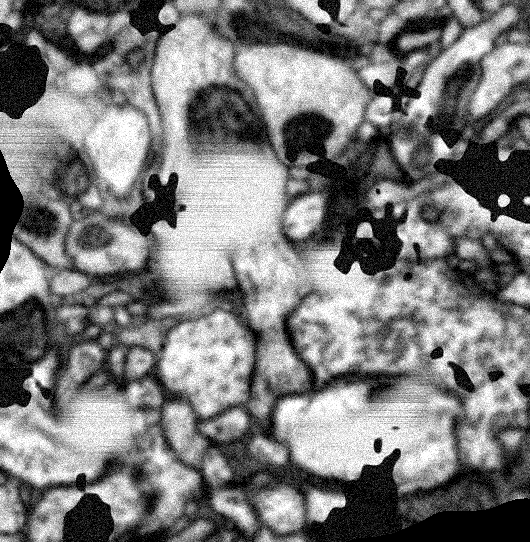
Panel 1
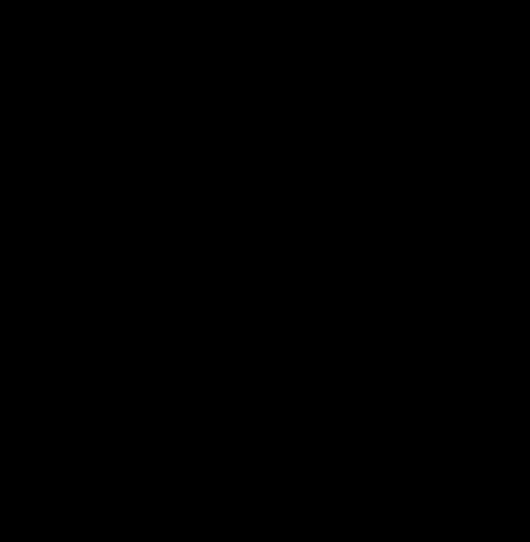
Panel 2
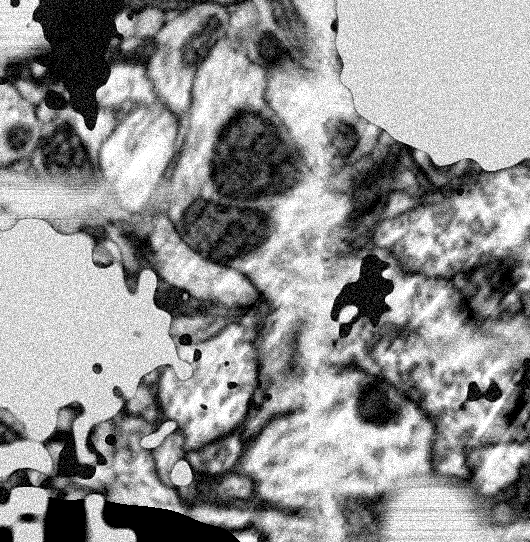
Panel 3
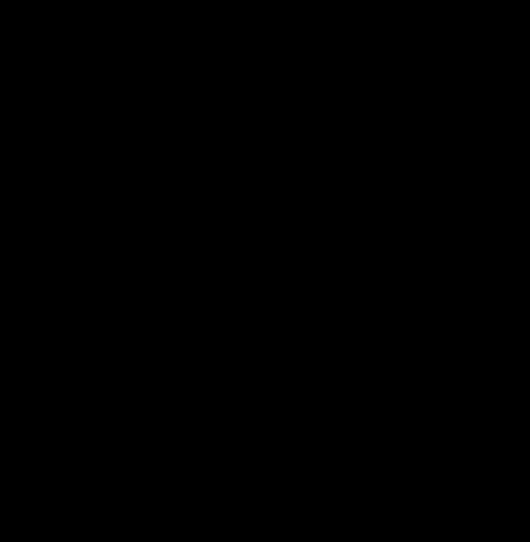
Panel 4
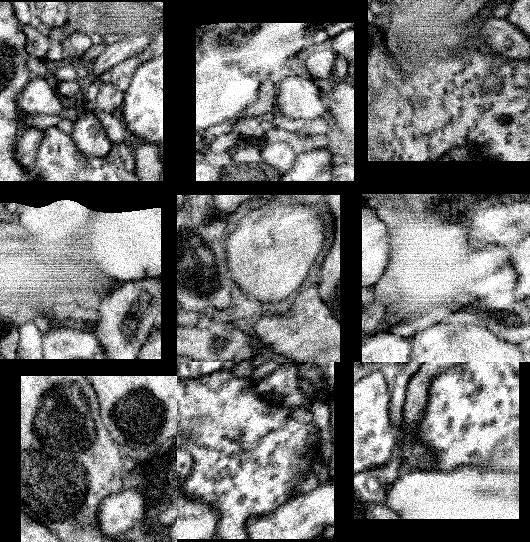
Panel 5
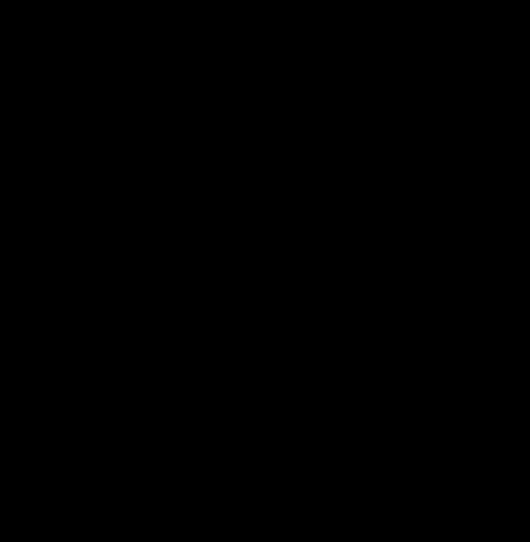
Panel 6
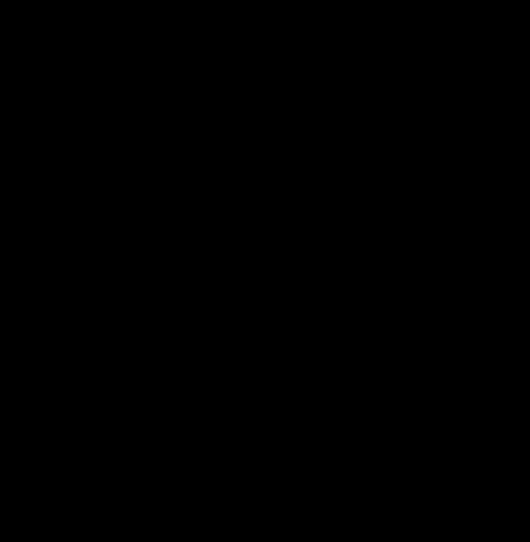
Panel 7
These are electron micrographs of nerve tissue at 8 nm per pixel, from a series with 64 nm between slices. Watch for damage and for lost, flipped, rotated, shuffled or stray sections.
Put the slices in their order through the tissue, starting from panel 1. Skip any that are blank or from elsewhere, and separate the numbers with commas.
1, 3, 5

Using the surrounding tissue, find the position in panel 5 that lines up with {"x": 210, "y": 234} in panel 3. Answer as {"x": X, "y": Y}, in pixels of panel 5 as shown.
{"x": 36, "y": 487}

